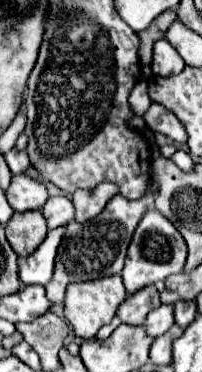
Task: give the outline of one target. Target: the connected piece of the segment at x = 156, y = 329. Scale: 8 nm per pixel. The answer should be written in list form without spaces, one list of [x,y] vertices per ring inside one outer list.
[[[162,304],[162,306],[154,308],[154,310],[148,314],[144,328],[146,328],[146,332],[148,332],[152,338],[156,338],[156,336],[164,334],[164,332],[166,332],[166,330],[168,330],[172,324],[174,324],[172,306]]]

